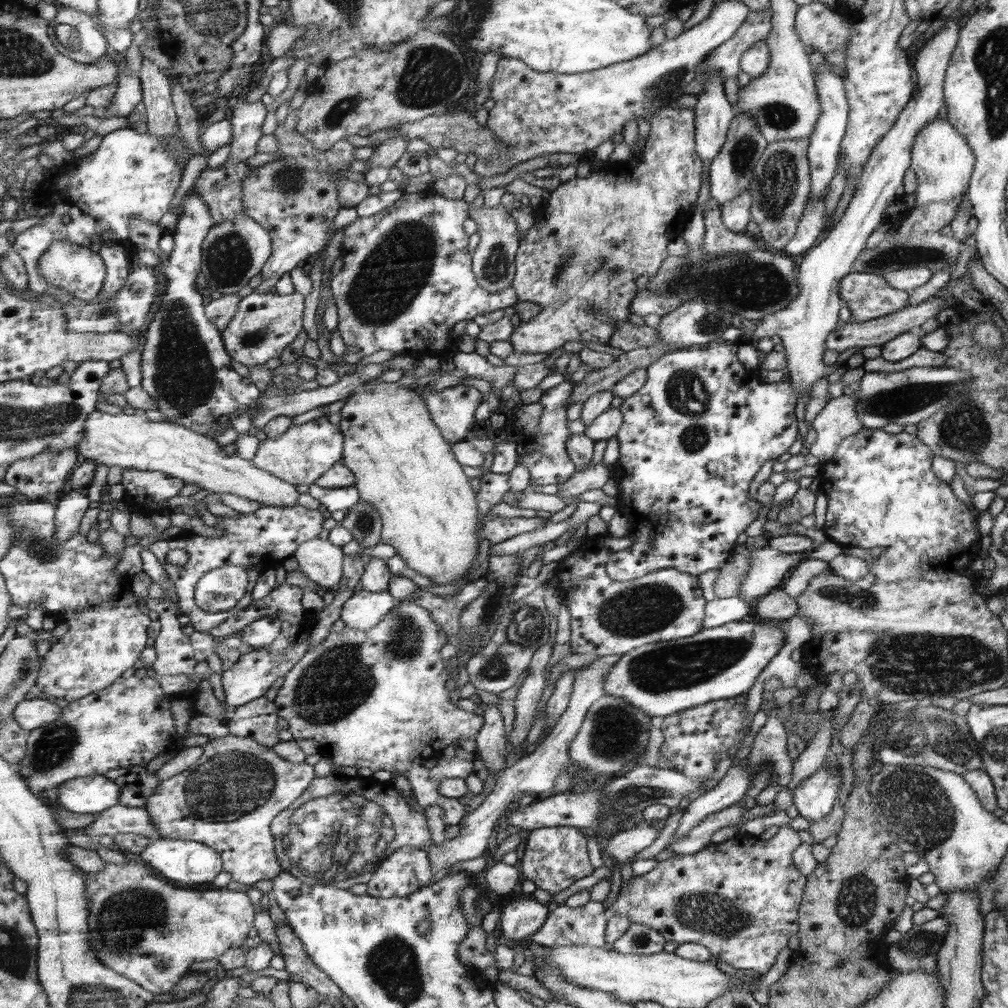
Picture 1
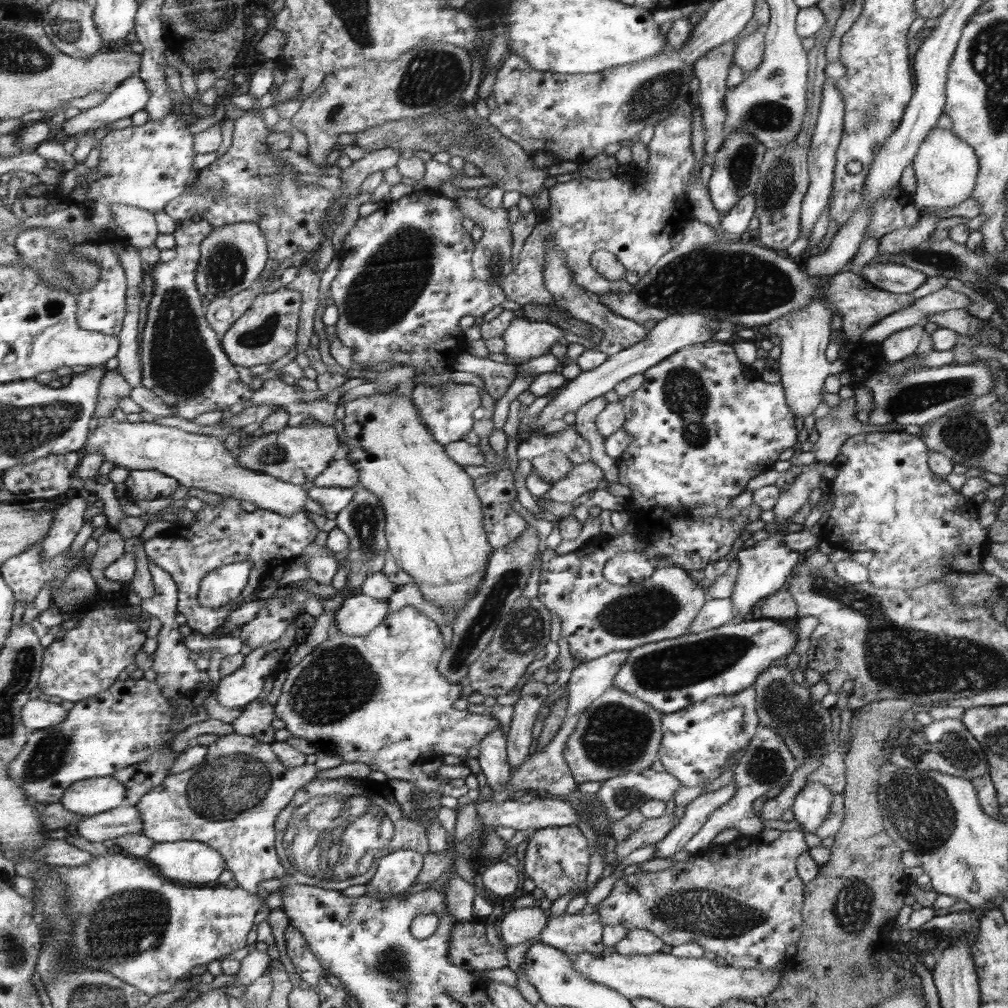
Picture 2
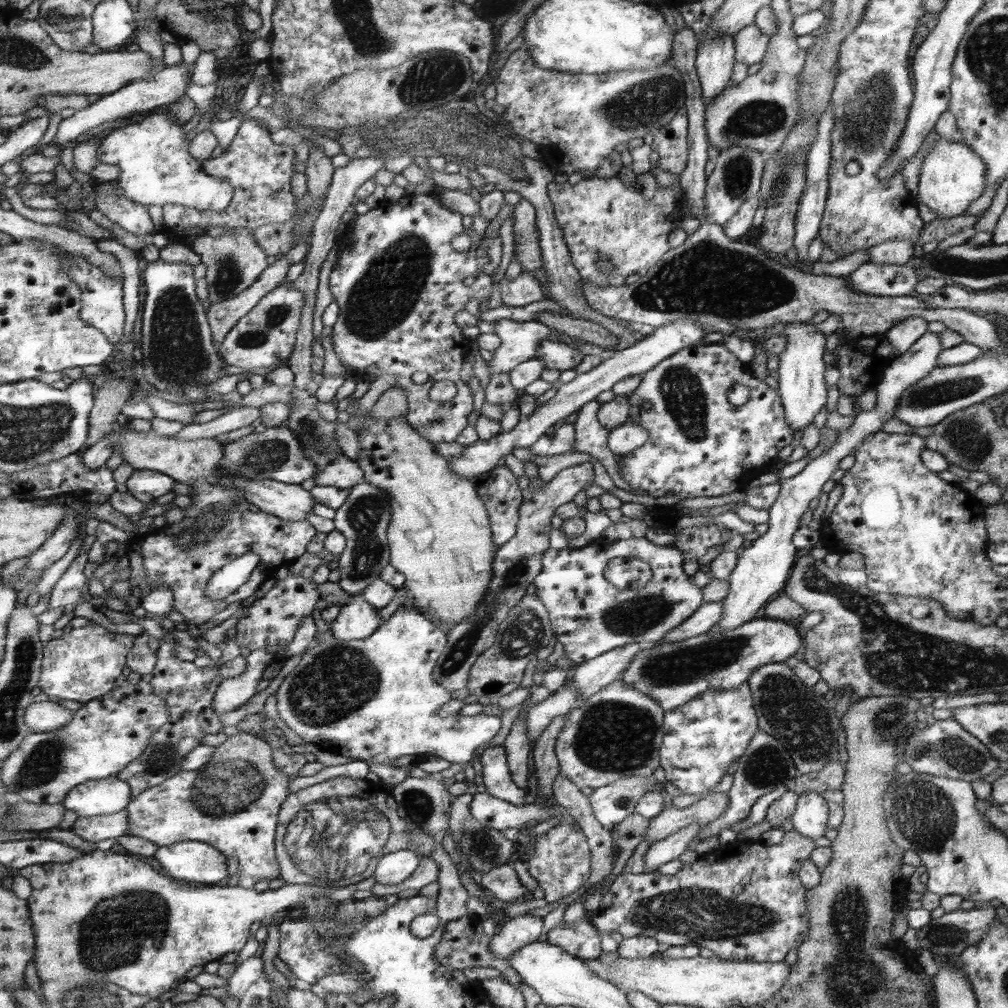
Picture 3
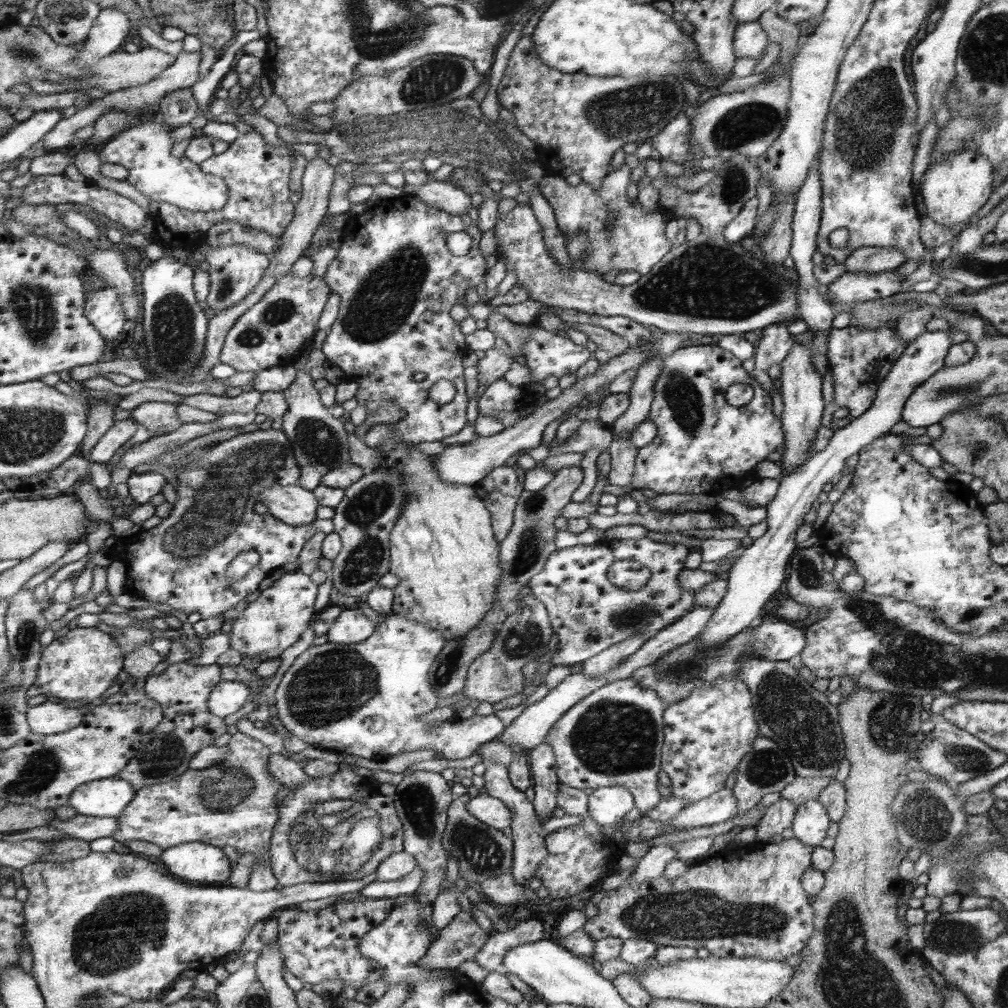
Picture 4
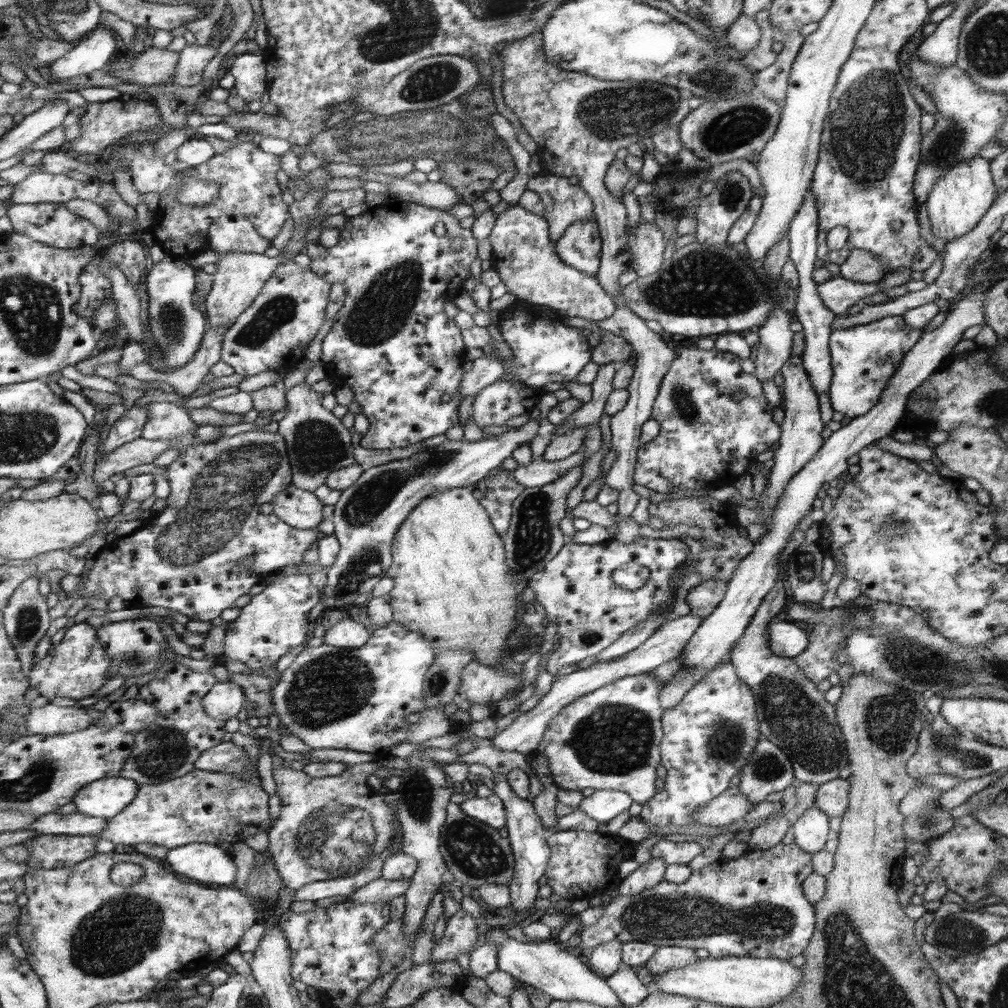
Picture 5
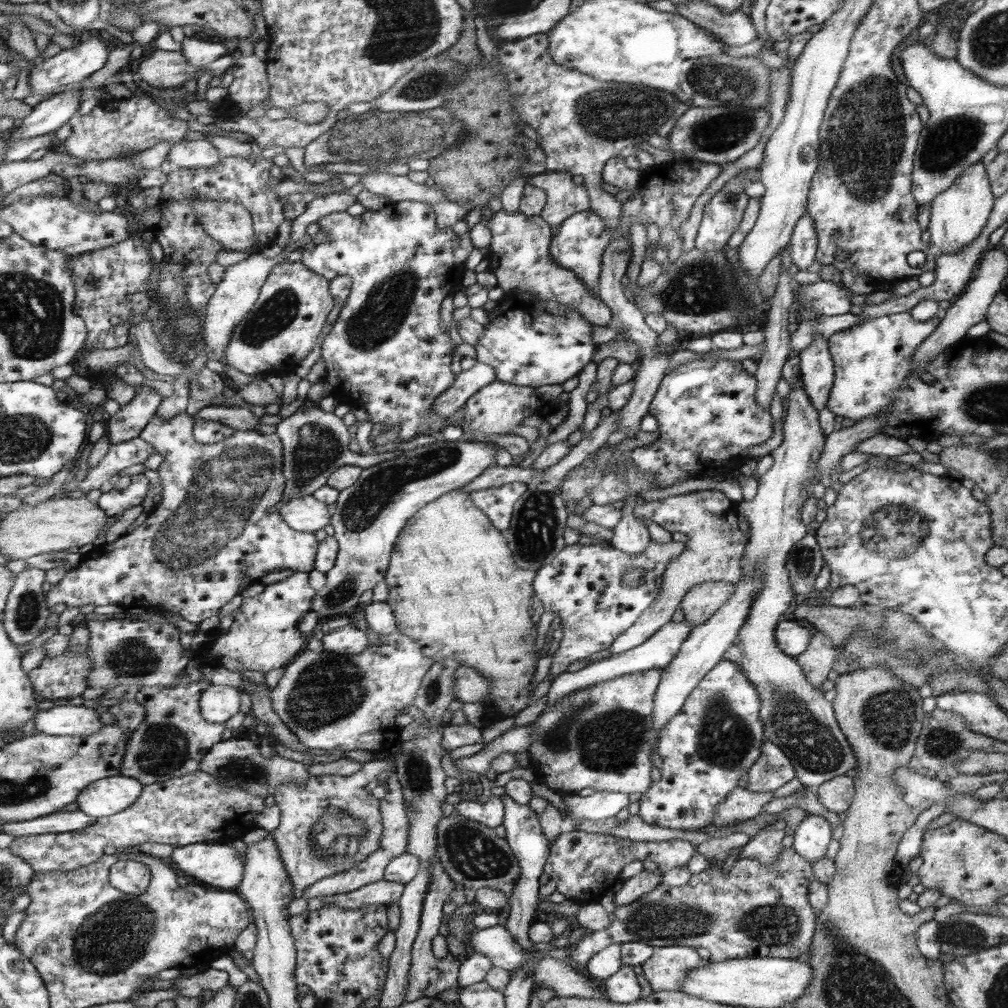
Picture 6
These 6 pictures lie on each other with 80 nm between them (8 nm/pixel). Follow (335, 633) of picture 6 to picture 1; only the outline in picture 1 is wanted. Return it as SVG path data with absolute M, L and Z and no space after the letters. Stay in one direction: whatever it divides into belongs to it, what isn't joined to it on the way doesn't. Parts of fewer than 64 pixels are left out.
M358 588L343 604L340 620L346 627L368 631L382 622L397 604L398 599L387 590L375 593Z

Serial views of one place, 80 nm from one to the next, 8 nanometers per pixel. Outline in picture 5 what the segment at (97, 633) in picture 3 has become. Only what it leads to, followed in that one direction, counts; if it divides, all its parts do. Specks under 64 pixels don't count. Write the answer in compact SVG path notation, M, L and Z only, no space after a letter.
M83 621L82 623L70 626L70 628L66 628L65 638L58 644L58 647L51 647L46 658L35 663L32 672L28 673L30 686L33 686L33 688L40 693L40 696L48 698L50 702L56 697L80 701L84 698L94 696L98 688L100 688L104 682L110 680L112 677L111 674L109 674L110 668L112 668L110 664L112 664L112 659L104 653L102 642L98 639L97 631L90 626L89 623Z

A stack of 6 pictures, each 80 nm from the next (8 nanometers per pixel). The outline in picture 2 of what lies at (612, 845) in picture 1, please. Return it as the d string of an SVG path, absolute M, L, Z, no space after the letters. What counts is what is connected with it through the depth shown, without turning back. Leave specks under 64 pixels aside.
M672 799L665 802L665 813L661 817L645 819L642 826L626 840L618 842L615 848L618 862L638 848L660 842L676 824L676 810Z

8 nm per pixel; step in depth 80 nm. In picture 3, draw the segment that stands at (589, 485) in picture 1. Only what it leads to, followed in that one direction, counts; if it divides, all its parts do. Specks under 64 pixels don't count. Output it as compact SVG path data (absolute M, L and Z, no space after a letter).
M588 461L561 470L539 491L524 490L524 501L518 509L517 533L496 550L492 567L493 579L490 581L486 596L478 605L476 614L456 624L448 632L449 646L446 646L446 651L441 655L433 672L433 678L437 680L438 685L442 685L448 691L460 690L467 686L469 671L474 662L494 645L500 623L508 617L512 607L518 606L526 594L526 588L539 576L544 552L551 547L549 532L553 527L550 521L556 509L561 504L573 501L576 494L592 480L594 481L594 471Z

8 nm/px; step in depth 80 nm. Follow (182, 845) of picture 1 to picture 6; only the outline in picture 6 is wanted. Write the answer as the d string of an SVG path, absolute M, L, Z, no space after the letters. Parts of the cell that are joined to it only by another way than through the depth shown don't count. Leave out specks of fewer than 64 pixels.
M229 841L176 847L170 858L180 872L202 885L236 890L243 880L242 868L245 866L240 862L240 853Z

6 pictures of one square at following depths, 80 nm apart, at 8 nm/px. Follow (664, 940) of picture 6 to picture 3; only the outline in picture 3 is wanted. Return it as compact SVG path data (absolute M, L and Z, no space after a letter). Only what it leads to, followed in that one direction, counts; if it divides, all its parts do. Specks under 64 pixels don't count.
M793 829L784 833L780 843L772 846L759 840L736 840L722 845L712 853L699 856L694 863L683 864L676 874L622 872L609 891L601 896L600 908L588 917L602 935L619 932L623 938L649 936L668 946L696 945L709 948L716 957L724 960L782 962L792 948L802 944L809 931L807 889L799 879L799 870L815 848L813 840Z

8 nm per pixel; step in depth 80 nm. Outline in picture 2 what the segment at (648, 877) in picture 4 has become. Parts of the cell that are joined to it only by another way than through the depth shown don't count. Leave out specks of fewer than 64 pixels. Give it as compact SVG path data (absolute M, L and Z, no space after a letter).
M735 780L712 793L700 795L688 803L684 815L678 824L662 839L654 844L653 858L670 858L676 852L685 850L689 840L703 827L710 814L737 792Z

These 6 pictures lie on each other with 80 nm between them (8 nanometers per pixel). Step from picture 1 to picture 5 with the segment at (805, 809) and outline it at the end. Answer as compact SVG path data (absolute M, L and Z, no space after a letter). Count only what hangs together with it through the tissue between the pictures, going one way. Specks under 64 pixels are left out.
M818 807L809 808L792 824L794 842L811 855L821 852L828 840L828 815Z

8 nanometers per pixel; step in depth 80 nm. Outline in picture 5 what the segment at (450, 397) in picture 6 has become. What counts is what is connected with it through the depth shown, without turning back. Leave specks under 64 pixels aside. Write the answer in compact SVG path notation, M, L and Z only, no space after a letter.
M498 355L486 356L473 360L472 368L461 378L459 396L466 398L466 396L477 395L487 386L500 380L502 375L505 374L501 360L502 357L498 357Z

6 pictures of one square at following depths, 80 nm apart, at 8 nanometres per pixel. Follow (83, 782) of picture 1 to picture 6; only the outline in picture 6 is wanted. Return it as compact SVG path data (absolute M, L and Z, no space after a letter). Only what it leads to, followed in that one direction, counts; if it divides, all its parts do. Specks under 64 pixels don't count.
M116 775L93 782L76 801L84 814L95 820L129 809L141 797L142 791L143 784L137 778Z

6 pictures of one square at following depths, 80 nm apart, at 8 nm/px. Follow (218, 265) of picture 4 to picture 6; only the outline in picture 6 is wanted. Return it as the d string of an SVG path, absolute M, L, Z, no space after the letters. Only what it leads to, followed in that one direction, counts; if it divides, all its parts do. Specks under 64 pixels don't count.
M313 230L303 233L302 238L295 241L292 246L286 245L282 253L274 258L267 258L262 252L254 252L250 257L239 261L234 265L226 267L222 281L217 284L216 293L210 298L208 308L203 313L202 321L202 343L213 352L213 360L223 362L226 366L226 376L234 381L236 386L245 385L253 381L253 377L244 374L241 370L234 368L225 357L225 352L230 339L233 337L234 329L238 328L243 318L250 312L250 309L256 304L260 297L261 288L268 281L273 268L281 262L284 262L284 253L301 250L311 245Z

